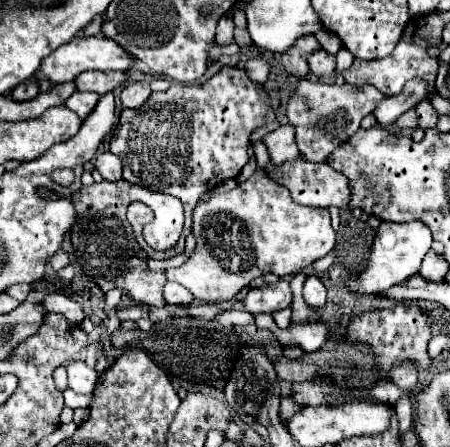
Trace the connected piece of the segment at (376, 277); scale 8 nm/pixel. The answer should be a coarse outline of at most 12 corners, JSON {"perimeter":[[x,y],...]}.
{"perimeter":[[381,222],[365,270],[345,286],[363,296],[419,272],[433,242],[421,222]]}

